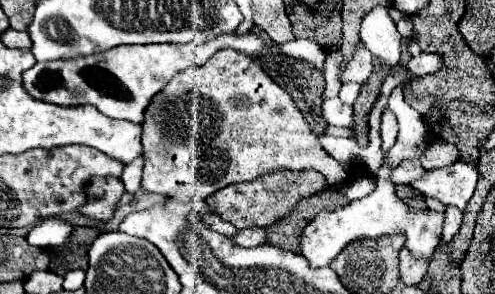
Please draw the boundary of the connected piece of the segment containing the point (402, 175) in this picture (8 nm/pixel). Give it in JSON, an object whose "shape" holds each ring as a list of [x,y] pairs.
{"shape":[[[402,161],[392,173],[392,181],[394,183],[412,183],[416,179],[422,179],[424,175],[426,175],[426,169],[418,161]]]}

